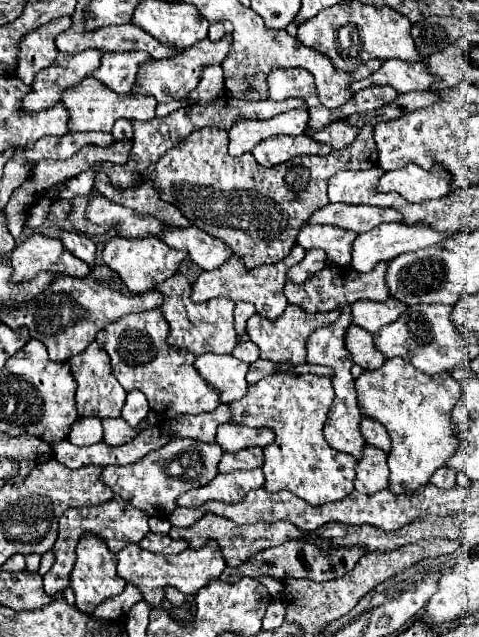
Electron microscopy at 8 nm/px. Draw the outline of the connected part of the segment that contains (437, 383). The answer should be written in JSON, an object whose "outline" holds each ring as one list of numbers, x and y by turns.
{"outline":[[393,357,375,371,363,371,355,381,355,389,361,413,373,415,373,419,385,425,391,437,387,465,391,469,393,461,393,473,389,477,389,489,405,493,427,483,433,471,443,467,457,449,459,437,451,421,451,411,461,399,461,385,451,373,423,375,405,359]]}

